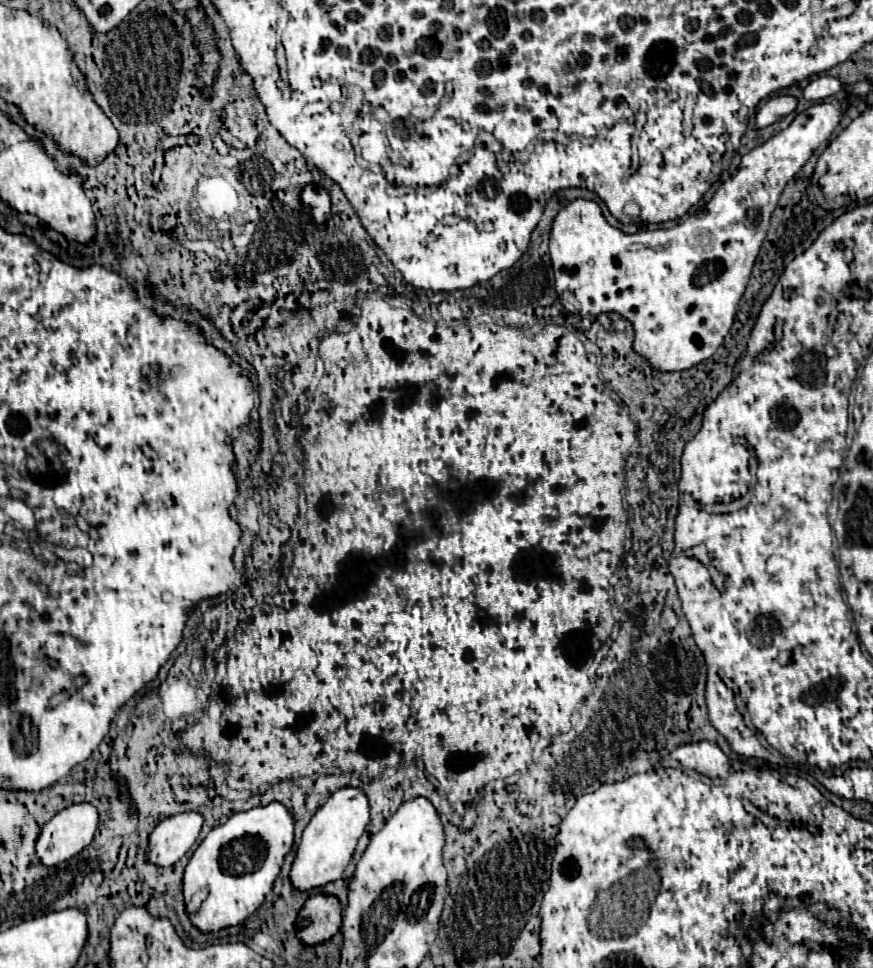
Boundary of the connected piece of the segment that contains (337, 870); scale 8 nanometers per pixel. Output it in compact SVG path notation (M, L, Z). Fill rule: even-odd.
M341 788L315 812L307 824L297 858L291 868L291 882L297 890L311 890L325 886L327 882L339 880L355 854L357 842L369 824L369 798L361 788Z

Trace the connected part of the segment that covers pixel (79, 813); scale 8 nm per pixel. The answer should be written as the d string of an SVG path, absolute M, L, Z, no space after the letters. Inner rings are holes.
M79 802L79 804L71 804L69 808L61 810L59 814L55 814L41 830L41 836L37 840L37 856L41 858L41 862L45 866L55 866L59 862L65 862L69 858L73 858L75 854L79 854L85 846L91 844L93 834L97 830L99 824L99 812L93 804L89 802Z

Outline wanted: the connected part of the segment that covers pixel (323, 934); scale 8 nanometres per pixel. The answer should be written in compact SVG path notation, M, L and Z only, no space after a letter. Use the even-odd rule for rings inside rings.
M315 894L311 896L297 918L297 932L305 944L317 944L341 928L341 902L337 896L329 894Z

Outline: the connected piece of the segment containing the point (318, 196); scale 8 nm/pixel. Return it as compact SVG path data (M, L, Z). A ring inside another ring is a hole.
M305 186L301 192L301 202L309 208L317 208L317 222L325 222L329 216L327 192L319 186Z

